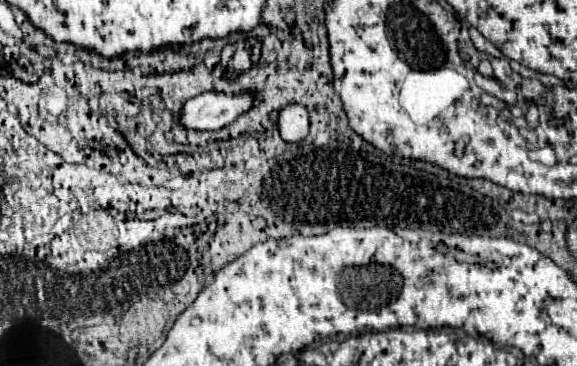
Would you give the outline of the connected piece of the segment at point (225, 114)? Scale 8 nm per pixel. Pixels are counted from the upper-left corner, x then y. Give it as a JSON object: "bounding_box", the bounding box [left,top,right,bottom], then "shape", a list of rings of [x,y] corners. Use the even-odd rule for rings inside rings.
{"bounding_box":[179,92,253,130],"shape":[[[205,92],[183,104],[179,124],[189,130],[219,130],[251,106],[253,98],[249,94],[227,96],[221,92]]]}

